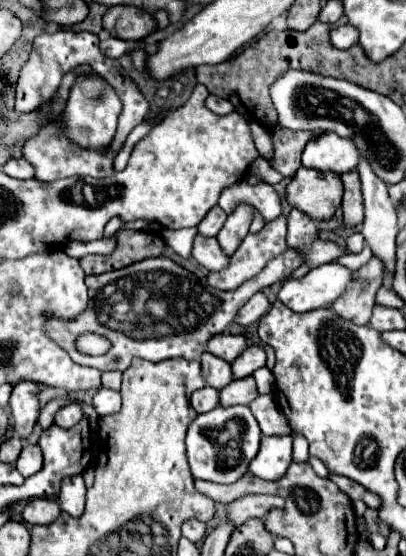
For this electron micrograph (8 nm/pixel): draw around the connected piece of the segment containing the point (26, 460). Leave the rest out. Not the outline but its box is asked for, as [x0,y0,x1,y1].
[16,445,42,477]

